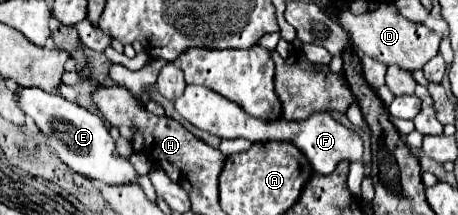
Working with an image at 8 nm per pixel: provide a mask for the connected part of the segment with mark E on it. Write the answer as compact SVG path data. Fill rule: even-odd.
M37 87L23 89L19 93L19 105L21 109L37 123L43 135L49 137L49 145L55 149L57 157L75 173L101 181L105 185L125 185L125 183L137 183L137 171L131 165L129 159L121 157L115 151L113 137L107 131L105 121L89 113L77 103L71 103L63 99L59 93L45 93Z

